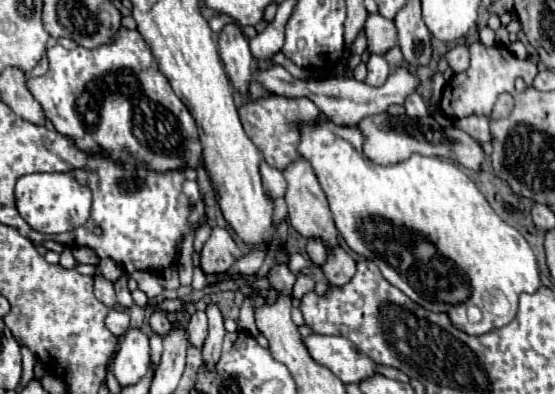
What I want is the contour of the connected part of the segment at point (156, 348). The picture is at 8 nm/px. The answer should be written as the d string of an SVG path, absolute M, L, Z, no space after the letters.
M154 332L150 338L150 354L152 354L152 364L158 366L160 362L160 354L162 354L162 338Z

